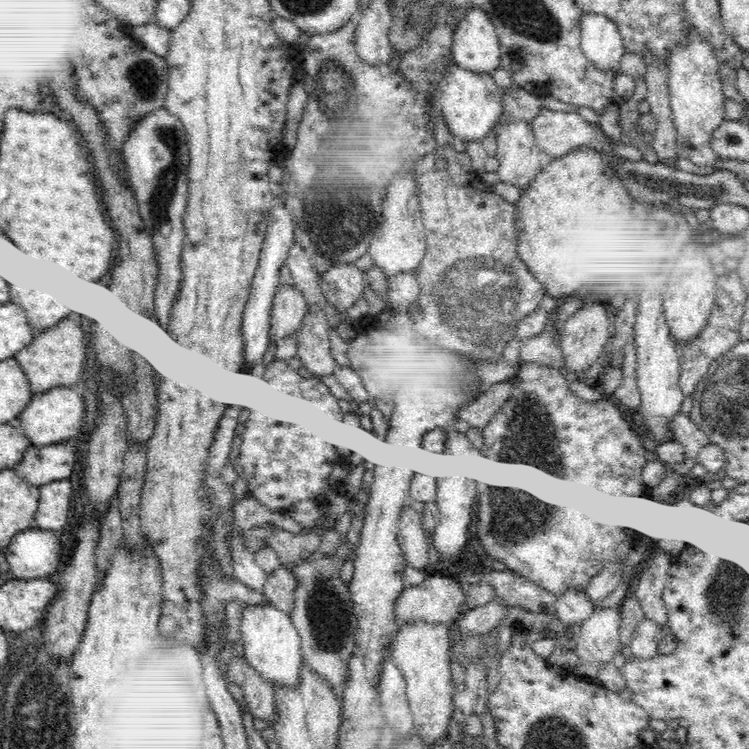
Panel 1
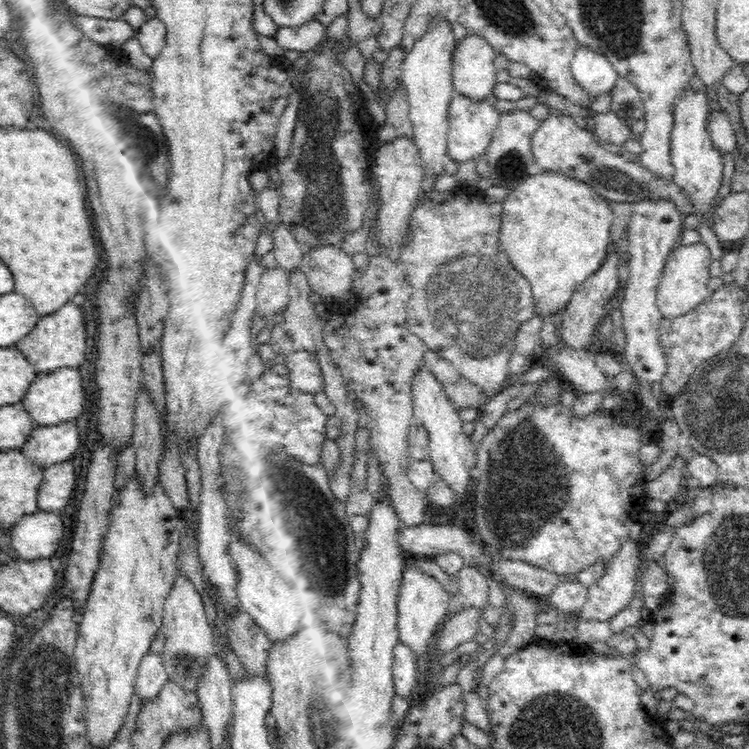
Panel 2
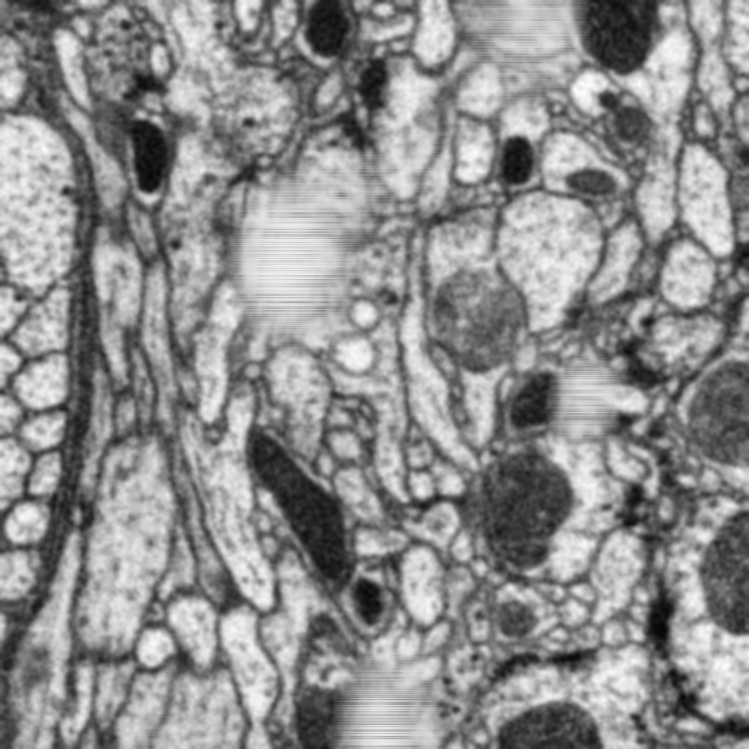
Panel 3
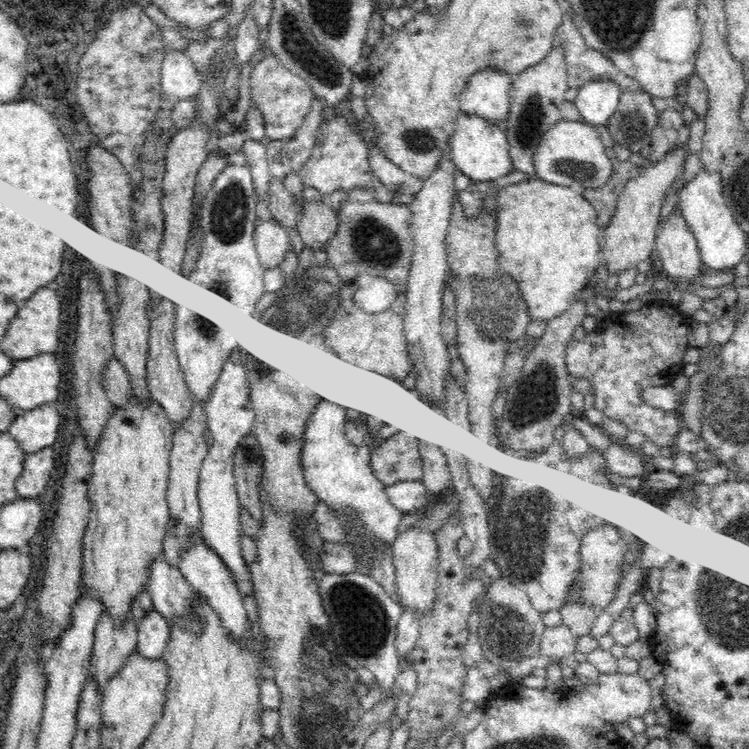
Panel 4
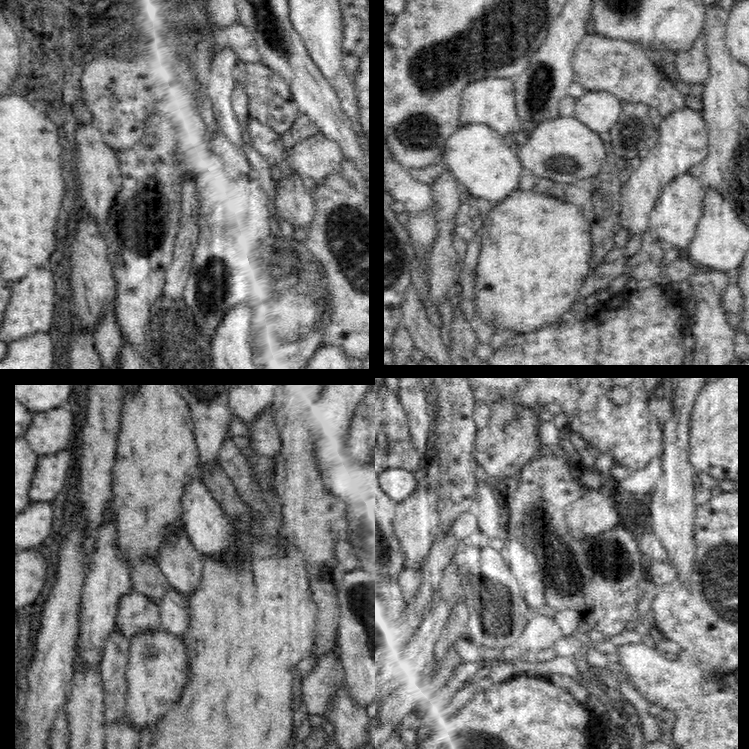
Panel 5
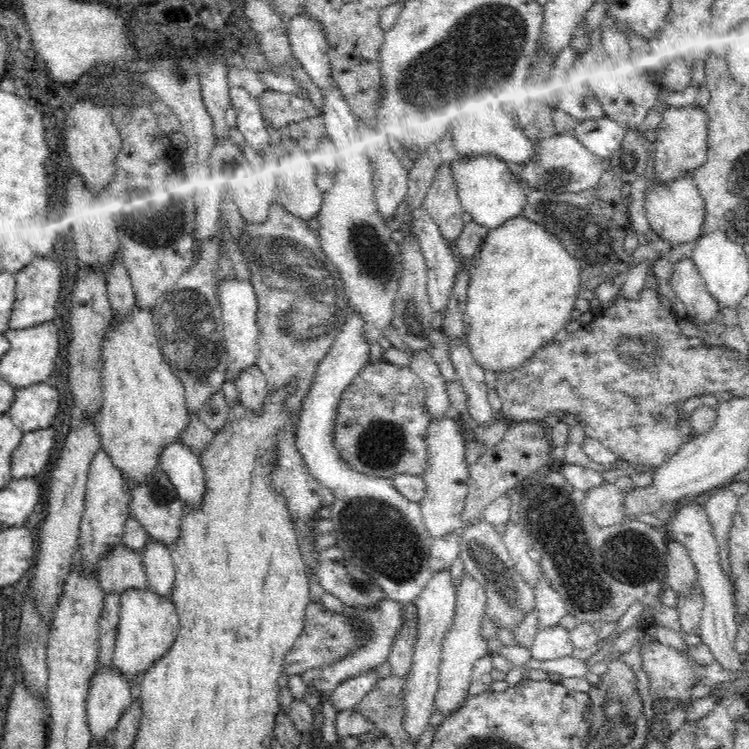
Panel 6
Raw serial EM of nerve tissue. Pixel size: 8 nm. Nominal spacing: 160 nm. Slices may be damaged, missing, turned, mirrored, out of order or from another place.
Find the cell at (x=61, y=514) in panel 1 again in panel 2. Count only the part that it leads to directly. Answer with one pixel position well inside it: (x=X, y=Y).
(x=57, y=481)

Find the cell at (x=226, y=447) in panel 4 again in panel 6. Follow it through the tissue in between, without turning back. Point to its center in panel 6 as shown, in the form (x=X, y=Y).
(x=238, y=306)

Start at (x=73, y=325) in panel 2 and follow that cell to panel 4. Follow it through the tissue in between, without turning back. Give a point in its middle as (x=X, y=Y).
(x=34, y=331)

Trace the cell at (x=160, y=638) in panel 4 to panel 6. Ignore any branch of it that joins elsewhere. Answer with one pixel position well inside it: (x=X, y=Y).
(x=156, y=558)

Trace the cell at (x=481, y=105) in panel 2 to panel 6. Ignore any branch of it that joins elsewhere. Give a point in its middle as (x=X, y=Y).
(x=487, y=188)

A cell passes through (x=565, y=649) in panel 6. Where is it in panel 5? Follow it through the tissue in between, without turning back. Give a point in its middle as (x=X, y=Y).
(x=540, y=634)

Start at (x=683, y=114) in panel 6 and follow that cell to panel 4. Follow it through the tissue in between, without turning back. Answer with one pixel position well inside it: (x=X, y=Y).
(x=632, y=235)

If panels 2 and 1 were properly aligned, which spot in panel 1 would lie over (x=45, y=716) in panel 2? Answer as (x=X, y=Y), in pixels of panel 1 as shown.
(x=34, y=729)

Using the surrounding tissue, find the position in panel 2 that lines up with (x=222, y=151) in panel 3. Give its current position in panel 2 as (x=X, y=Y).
(x=219, y=145)

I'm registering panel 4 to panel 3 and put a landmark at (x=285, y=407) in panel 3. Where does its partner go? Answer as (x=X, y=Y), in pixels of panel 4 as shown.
(x=276, y=426)

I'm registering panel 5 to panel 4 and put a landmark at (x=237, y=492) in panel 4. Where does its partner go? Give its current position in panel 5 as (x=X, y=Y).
(x=263, y=489)

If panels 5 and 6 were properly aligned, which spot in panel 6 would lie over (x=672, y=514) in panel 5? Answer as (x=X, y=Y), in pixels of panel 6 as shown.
(x=692, y=514)

